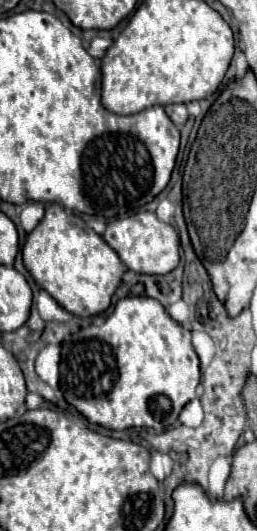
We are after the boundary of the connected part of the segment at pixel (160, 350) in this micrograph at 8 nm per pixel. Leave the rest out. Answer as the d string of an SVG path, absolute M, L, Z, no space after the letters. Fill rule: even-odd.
M128 296L118 300L114 312L100 326L86 326L62 342L60 390L70 406L88 418L88 422L110 428L154 428L166 430L176 424L180 410L196 396L200 384L200 362L192 348L190 330L174 322L164 306L150 296Z

